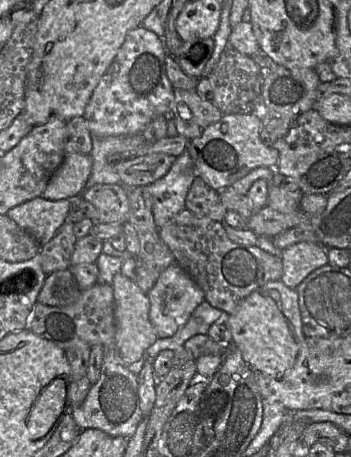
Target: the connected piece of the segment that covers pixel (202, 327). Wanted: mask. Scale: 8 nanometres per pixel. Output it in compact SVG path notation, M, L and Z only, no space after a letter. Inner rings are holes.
M204 300L191 314L187 323L170 338L157 339L147 350L146 357L153 360L165 350L176 351L183 348L184 343L196 336L208 333L214 323L223 323L226 314L219 309L213 308Z

